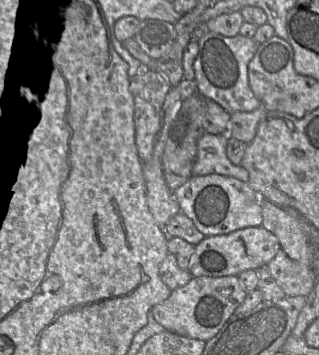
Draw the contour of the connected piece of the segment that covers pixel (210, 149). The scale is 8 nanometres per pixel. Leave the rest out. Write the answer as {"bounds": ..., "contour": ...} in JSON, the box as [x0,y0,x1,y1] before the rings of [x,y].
{"bounds":[192,133,248,183],"contour":[[[204,133],[197,143],[197,155],[192,167],[192,175],[221,174],[248,183],[248,171],[241,165],[234,165],[227,157],[228,134]]]}

